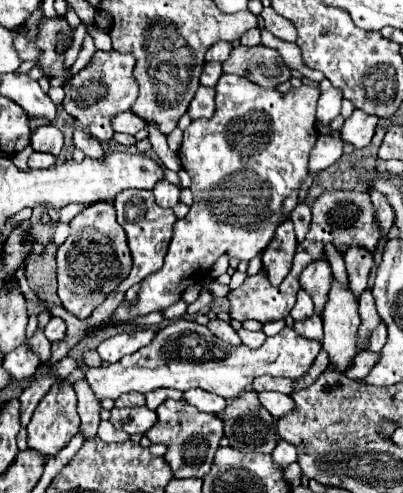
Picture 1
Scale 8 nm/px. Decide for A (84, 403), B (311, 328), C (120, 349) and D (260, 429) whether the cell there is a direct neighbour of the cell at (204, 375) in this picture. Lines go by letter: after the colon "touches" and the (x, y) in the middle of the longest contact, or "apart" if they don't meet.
A: touches (92, 390)
B: touches (305, 336)
C: touches (137, 350)
D: touches (239, 394)

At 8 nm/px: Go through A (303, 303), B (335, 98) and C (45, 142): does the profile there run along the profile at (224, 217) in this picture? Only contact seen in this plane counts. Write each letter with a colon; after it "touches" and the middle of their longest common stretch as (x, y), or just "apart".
A: apart
B: touches (316, 103)
C: apart

